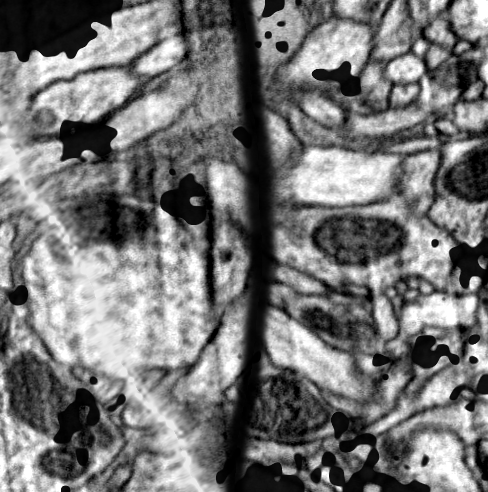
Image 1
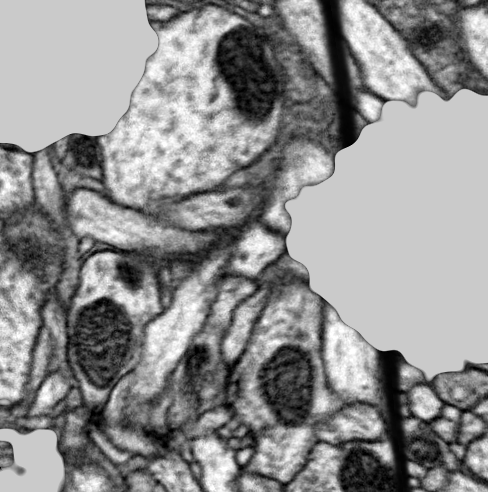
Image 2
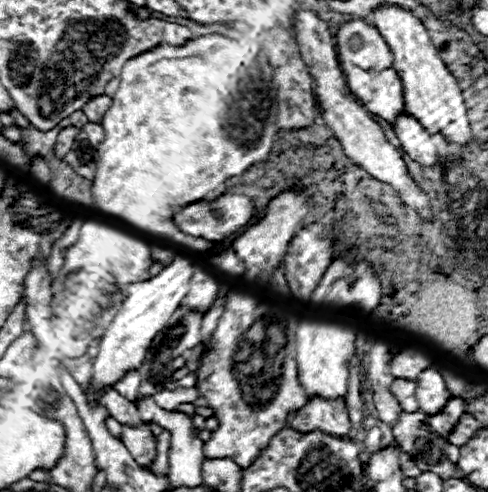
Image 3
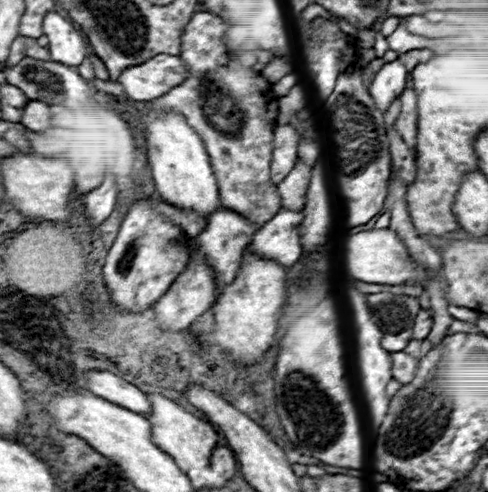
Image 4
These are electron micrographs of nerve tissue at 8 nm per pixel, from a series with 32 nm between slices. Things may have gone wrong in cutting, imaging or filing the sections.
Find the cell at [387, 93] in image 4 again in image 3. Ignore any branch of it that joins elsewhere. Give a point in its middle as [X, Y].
[17, 365]

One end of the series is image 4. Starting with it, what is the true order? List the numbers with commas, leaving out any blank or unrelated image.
4, 2, 1, 3

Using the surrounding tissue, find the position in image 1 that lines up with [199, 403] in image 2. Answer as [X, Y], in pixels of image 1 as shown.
[361, 320]

